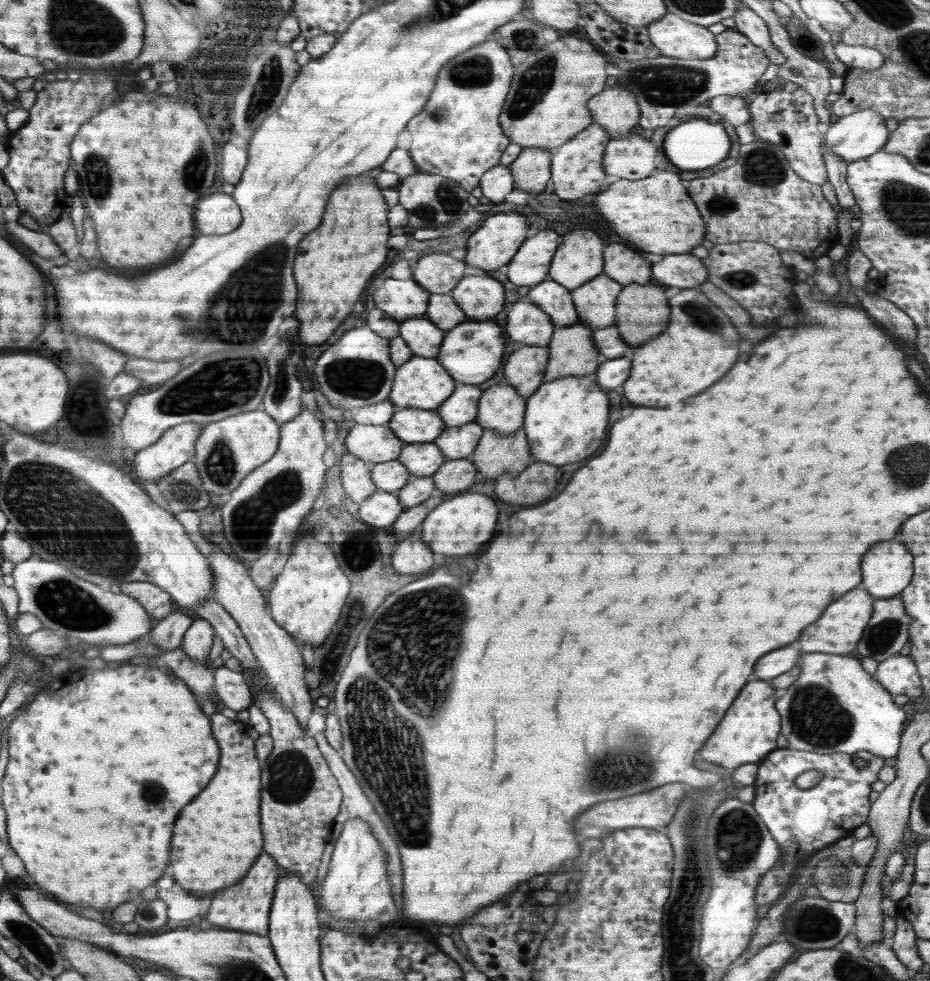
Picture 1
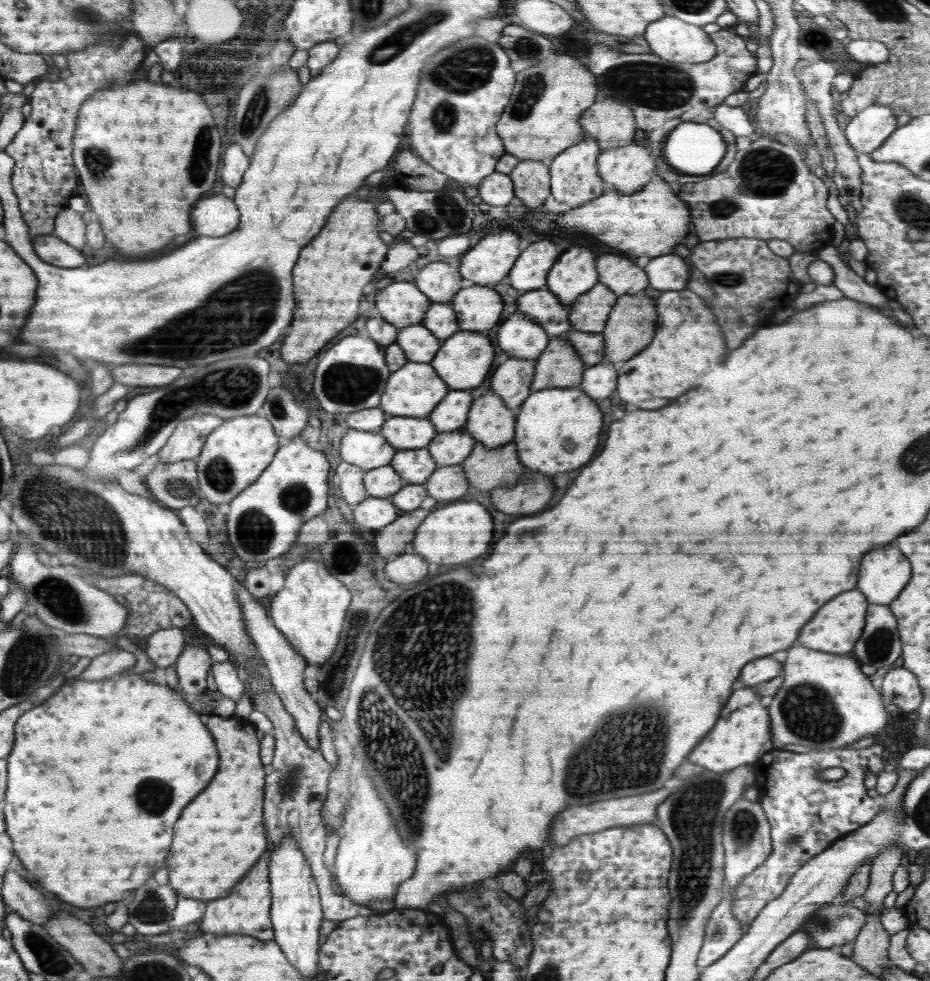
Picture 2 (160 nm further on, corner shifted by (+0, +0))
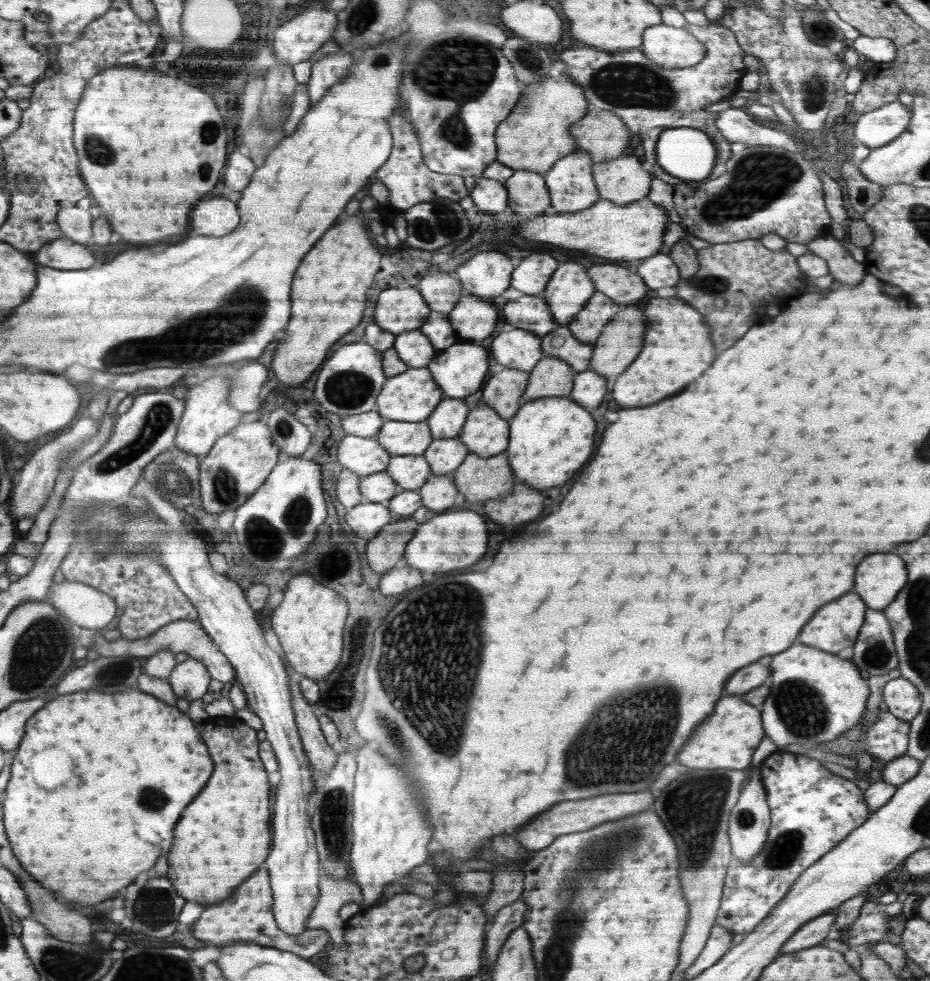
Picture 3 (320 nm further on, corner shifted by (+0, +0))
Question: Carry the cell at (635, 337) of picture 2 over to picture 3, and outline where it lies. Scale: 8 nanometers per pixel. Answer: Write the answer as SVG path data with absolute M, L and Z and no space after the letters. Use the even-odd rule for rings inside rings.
M628 306L622 315L616 315L603 329L597 341L593 343L593 355L589 369L610 380L610 376L620 376L640 354L644 346L646 322L642 310Z

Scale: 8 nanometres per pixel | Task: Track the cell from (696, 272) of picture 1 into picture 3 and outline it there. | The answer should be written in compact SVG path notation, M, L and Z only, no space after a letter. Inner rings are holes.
M656 254L648 260L644 260L638 266L638 274L644 278L644 282L649 289L658 290L677 286L680 282L678 278L679 268L677 264L666 254Z

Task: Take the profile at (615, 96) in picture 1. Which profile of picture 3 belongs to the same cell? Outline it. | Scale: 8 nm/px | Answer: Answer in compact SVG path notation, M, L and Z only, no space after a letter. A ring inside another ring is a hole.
M606 110L588 112L570 126L570 135L576 140L578 150L591 156L594 165L624 155L632 137L624 122Z

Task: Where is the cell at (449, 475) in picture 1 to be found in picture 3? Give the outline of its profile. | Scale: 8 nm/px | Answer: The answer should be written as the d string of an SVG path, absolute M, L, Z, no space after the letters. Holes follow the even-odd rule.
M452 473L442 476L431 476L418 490L421 501L428 510L442 512L452 504L460 502L460 494L453 481Z

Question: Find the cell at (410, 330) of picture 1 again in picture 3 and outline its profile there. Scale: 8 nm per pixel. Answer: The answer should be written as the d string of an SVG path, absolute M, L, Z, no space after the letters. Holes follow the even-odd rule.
M419 329L395 335L393 347L400 360L412 368L427 367L438 353L430 339Z

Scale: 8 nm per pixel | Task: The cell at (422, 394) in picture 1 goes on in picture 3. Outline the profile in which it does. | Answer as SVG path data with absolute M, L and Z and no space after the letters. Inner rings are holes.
M408 367L404 372L386 379L378 393L376 406L378 406L378 414L385 420L420 422L430 417L430 414L437 408L443 398L442 390L434 382L432 373L427 367Z

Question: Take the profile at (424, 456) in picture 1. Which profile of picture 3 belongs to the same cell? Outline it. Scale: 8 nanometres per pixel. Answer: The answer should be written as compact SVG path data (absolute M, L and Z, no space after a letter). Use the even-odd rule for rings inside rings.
M423 455L390 457L385 471L403 490L418 490L432 476L428 461Z

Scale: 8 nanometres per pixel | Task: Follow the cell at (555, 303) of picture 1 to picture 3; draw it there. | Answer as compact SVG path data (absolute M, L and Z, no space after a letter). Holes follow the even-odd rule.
M544 292L506 301L503 306L503 318L507 327L521 328L540 338L559 327L553 320Z

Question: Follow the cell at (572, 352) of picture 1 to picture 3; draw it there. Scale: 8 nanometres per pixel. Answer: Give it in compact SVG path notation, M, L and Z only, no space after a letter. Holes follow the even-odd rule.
M553 356L542 357L529 372L529 381L520 399L520 406L542 397L569 397L577 373Z

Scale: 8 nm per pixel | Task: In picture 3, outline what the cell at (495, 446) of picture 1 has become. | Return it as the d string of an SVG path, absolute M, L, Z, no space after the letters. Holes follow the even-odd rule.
M505 452L490 458L480 458L477 454L468 453L462 464L453 470L453 481L460 494L460 500L470 502L484 502L484 500L501 500L506 498L515 485L514 475Z

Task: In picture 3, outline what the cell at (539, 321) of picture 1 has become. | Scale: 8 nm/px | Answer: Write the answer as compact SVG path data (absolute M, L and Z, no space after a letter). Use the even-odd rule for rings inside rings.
M507 327L494 338L489 351L498 368L515 368L530 372L543 357L541 348L539 336L521 328Z

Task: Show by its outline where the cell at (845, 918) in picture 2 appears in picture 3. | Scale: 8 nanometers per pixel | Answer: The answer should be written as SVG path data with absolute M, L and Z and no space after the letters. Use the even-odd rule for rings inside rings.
M867 901L862 905L858 919L846 932L845 948L858 947L867 942L878 942L887 933L887 918L902 913L903 903L899 901L884 905L877 901Z

